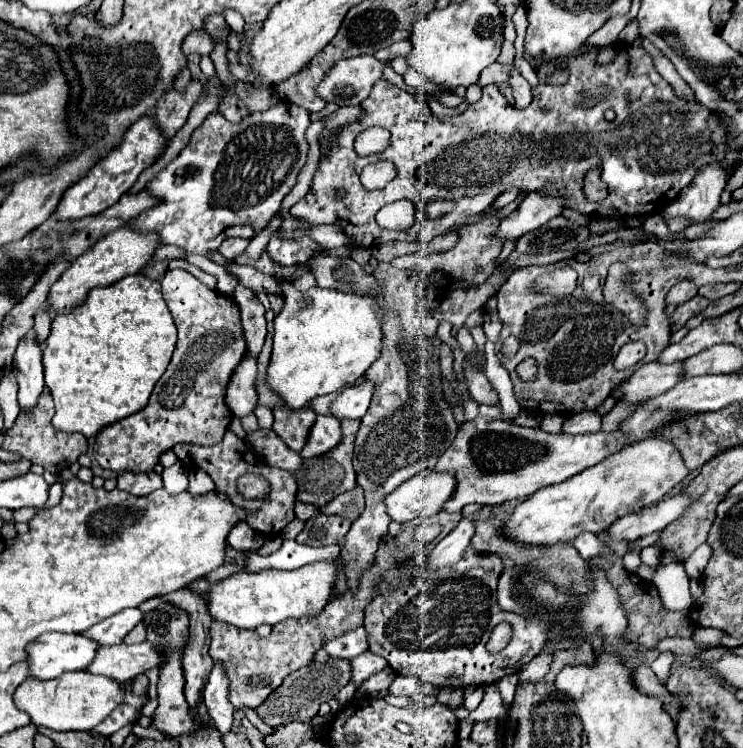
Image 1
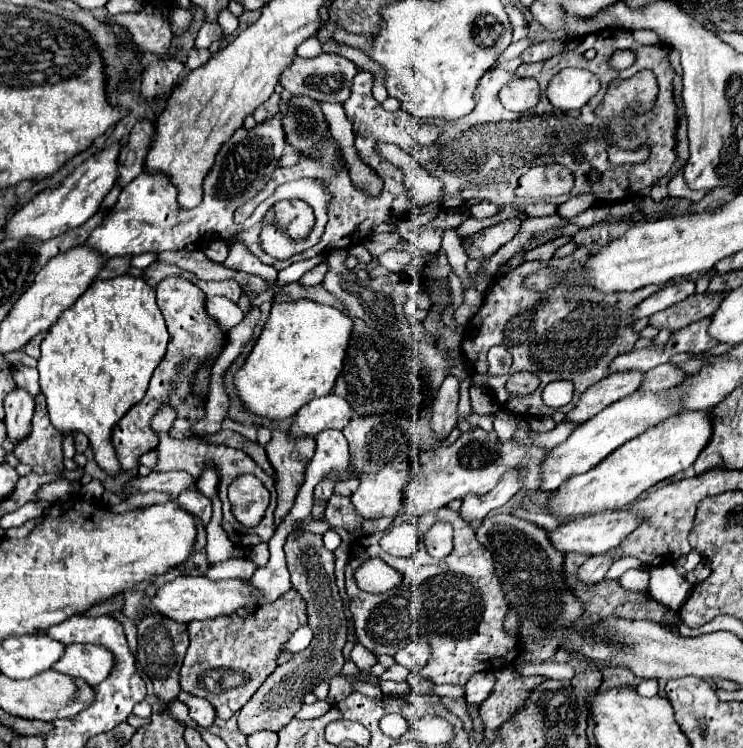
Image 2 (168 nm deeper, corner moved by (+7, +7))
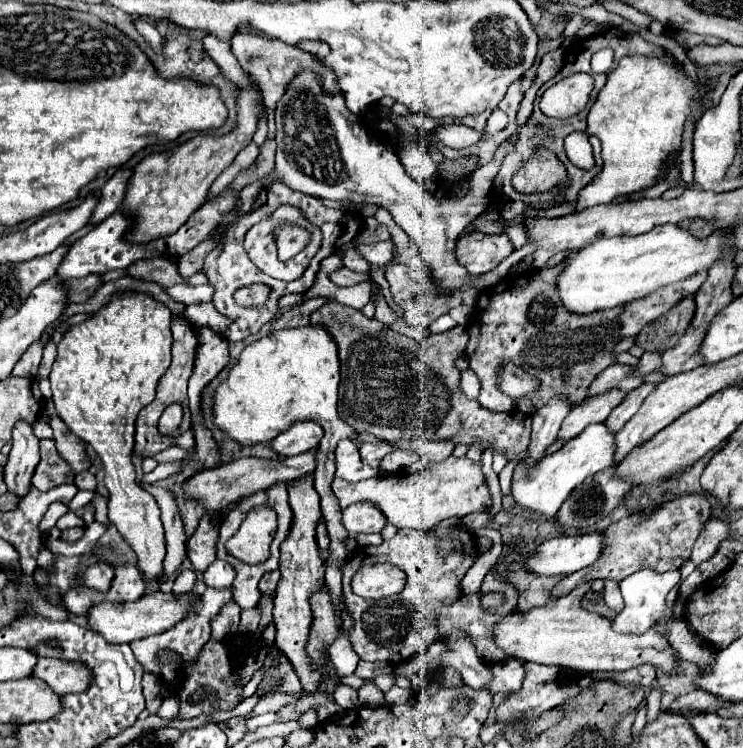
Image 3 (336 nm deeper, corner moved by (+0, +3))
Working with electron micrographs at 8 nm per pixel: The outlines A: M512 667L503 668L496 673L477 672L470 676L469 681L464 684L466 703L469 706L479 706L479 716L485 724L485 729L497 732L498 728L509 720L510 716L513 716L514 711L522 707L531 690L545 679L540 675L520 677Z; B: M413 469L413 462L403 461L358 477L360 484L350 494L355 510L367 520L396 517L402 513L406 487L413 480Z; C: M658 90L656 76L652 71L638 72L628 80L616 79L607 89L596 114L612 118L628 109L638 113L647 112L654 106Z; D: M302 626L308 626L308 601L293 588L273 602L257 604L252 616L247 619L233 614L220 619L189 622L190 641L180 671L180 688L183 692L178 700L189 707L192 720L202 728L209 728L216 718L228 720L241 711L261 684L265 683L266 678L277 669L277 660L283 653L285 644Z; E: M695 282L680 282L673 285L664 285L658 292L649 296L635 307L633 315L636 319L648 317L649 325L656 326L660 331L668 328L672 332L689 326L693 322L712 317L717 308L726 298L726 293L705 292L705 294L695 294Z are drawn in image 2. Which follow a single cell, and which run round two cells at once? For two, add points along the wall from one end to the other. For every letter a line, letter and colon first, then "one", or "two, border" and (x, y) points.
A: two, border (496, 673), (496, 682), (493, 689), (488, 698), (479, 706)
B: one
C: one
D: two, border (183, 692), (190, 696), (204, 697), (216, 711), (218, 717)
E: two, border (694, 293), (671, 305), (648, 317)

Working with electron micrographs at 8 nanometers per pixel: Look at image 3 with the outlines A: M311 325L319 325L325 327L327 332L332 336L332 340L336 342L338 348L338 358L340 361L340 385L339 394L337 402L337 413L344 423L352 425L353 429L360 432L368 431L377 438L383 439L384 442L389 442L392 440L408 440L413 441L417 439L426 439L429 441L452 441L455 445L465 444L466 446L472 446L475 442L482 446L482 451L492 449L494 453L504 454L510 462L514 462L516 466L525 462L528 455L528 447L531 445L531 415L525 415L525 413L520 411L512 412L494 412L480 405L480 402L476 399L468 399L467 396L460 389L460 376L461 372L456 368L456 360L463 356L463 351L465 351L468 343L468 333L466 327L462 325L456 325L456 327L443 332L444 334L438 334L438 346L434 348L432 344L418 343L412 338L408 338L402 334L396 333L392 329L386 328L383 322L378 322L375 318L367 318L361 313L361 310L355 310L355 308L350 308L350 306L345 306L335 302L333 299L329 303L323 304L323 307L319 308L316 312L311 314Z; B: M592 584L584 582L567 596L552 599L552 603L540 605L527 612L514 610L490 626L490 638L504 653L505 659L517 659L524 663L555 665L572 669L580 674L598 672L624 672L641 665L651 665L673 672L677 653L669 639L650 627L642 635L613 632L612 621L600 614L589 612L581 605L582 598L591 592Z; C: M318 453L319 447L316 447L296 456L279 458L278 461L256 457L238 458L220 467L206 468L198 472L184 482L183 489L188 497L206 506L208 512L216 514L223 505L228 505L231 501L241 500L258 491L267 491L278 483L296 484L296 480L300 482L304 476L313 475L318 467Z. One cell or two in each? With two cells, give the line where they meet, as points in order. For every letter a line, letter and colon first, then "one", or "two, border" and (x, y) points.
A: one
B: one
C: one

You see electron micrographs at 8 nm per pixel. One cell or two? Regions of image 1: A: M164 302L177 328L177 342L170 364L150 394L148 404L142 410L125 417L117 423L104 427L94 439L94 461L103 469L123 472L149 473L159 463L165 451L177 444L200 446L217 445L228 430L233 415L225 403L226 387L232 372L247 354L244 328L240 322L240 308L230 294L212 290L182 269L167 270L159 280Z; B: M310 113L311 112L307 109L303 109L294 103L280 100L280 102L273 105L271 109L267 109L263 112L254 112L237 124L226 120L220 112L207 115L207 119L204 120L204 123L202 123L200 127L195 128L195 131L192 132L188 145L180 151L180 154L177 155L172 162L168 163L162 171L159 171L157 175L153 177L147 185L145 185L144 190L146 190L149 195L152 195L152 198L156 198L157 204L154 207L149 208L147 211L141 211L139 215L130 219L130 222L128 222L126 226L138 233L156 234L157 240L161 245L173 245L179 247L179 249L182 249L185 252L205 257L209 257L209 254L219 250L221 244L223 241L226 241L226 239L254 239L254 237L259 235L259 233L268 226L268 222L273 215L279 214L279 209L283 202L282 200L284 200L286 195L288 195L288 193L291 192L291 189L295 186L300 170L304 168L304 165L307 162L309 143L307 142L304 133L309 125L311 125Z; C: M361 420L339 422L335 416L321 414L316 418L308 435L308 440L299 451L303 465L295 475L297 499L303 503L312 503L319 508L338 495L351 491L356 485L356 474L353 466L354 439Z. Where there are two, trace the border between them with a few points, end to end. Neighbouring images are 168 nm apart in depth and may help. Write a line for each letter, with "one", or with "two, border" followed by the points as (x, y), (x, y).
A: one
B: one
C: two, border (341, 422), (342, 437), (337, 444), (324, 454), (303, 459)

